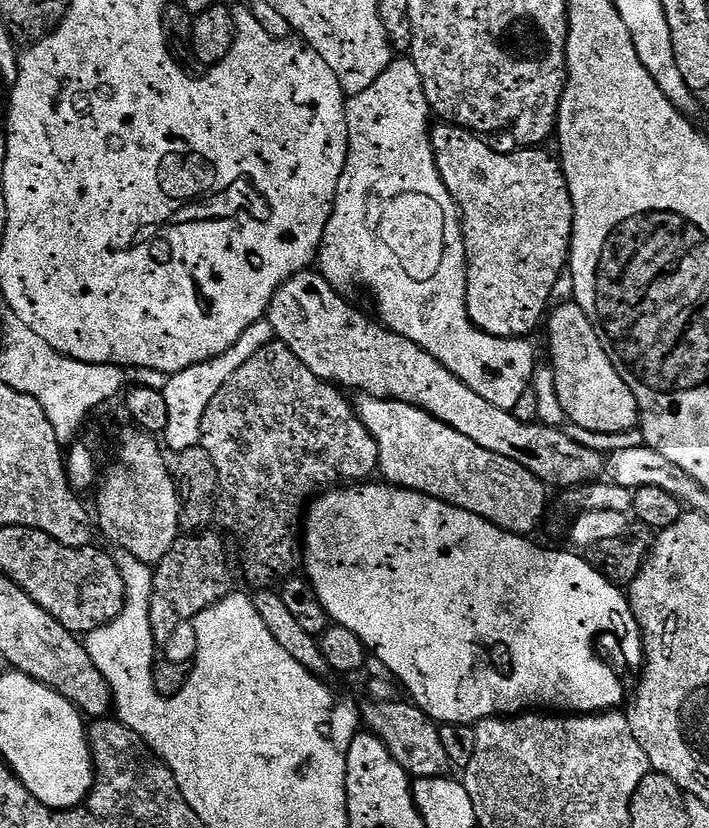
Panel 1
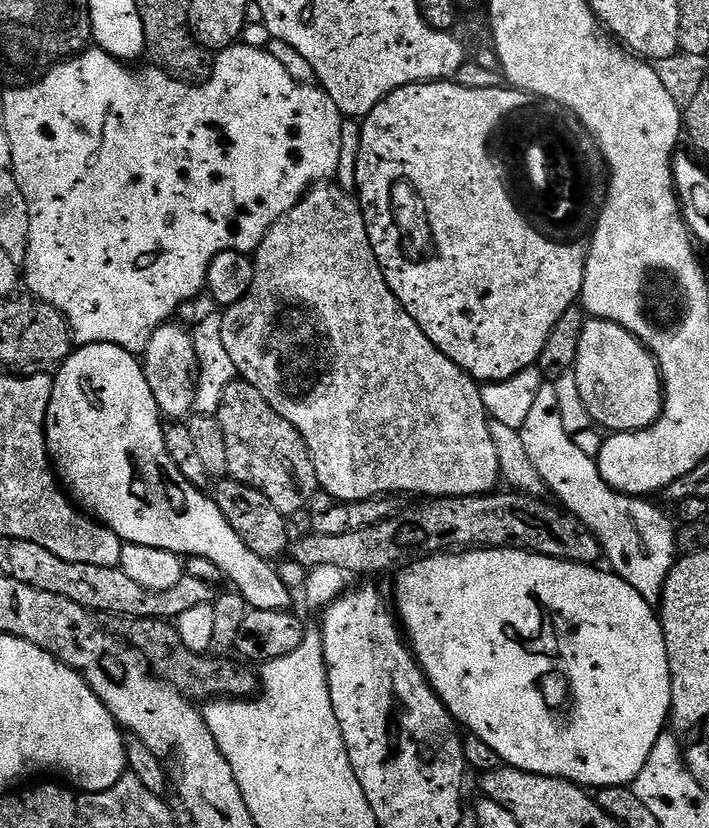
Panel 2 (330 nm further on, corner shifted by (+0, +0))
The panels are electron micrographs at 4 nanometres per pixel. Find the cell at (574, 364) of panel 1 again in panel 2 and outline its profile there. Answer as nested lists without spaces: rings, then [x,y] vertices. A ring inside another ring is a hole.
[[[585,319],[582,342],[578,342],[574,375],[578,391],[582,394],[582,402],[586,402],[586,410],[590,410],[593,425],[601,429],[609,428],[609,433],[637,432],[648,428],[659,418],[664,408],[664,381],[660,378],[660,367],[656,365],[656,359],[640,344],[640,340],[609,320]]]

